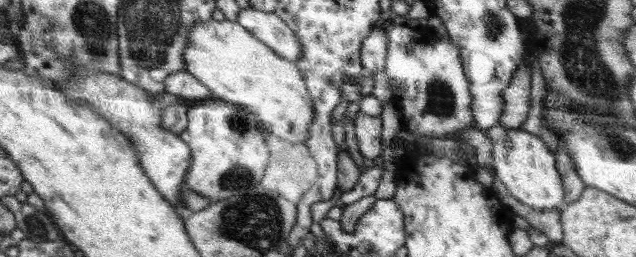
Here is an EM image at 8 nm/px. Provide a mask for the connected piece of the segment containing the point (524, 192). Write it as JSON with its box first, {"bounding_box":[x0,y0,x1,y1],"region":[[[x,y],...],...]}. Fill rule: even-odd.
{"bounding_box":[493,128,565,210],"region":[[[518,128],[508,129],[507,134],[493,141],[493,144],[493,170],[512,196],[536,210],[556,209],[565,202],[564,187],[556,168],[555,156],[543,139]]]}

